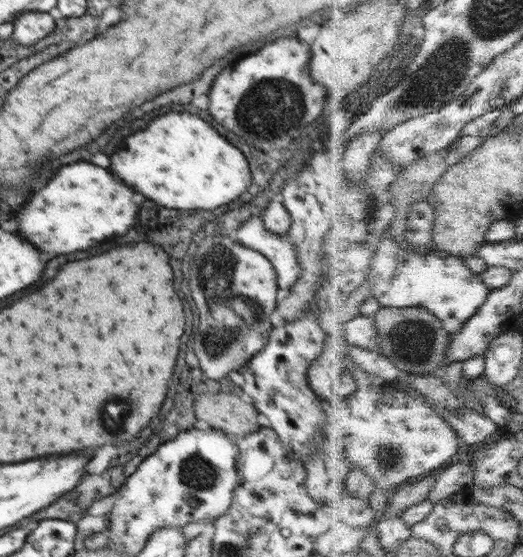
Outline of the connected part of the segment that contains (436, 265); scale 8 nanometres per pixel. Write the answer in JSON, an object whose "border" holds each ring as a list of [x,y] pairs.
{"border":[[[392,227],[382,236],[371,270],[369,281],[375,285],[372,292],[383,307],[427,307],[444,321],[452,337],[465,328],[494,290],[482,279],[482,274],[474,273],[468,267],[462,256],[437,251],[420,254],[404,249],[395,238]]]}

